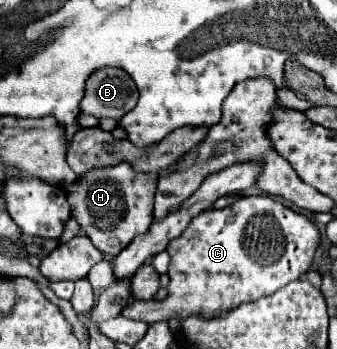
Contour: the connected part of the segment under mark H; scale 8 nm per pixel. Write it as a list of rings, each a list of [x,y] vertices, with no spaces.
[[[129,163],[89,171],[67,189],[71,213],[79,219],[81,231],[99,251],[117,257],[133,241],[135,235],[149,231],[153,223],[153,195],[157,179],[157,173],[137,173]]]

